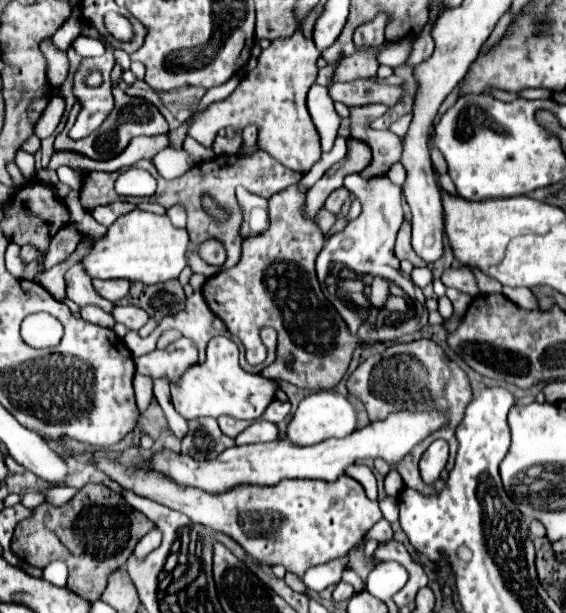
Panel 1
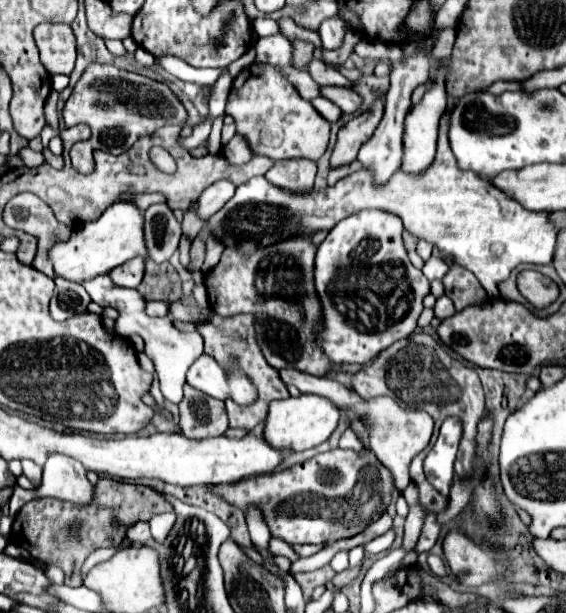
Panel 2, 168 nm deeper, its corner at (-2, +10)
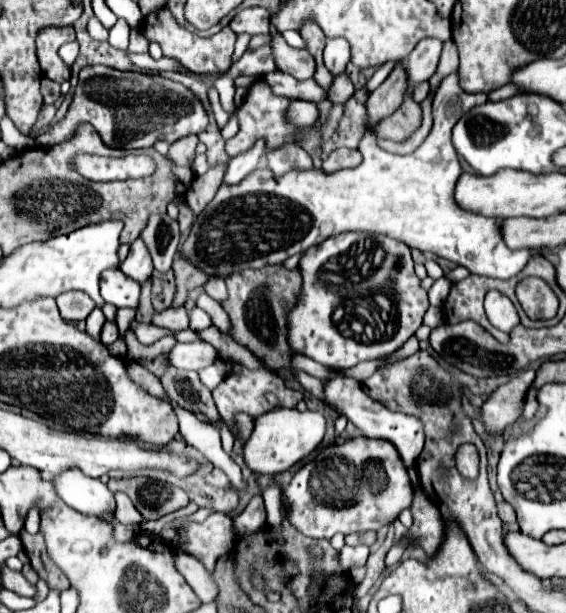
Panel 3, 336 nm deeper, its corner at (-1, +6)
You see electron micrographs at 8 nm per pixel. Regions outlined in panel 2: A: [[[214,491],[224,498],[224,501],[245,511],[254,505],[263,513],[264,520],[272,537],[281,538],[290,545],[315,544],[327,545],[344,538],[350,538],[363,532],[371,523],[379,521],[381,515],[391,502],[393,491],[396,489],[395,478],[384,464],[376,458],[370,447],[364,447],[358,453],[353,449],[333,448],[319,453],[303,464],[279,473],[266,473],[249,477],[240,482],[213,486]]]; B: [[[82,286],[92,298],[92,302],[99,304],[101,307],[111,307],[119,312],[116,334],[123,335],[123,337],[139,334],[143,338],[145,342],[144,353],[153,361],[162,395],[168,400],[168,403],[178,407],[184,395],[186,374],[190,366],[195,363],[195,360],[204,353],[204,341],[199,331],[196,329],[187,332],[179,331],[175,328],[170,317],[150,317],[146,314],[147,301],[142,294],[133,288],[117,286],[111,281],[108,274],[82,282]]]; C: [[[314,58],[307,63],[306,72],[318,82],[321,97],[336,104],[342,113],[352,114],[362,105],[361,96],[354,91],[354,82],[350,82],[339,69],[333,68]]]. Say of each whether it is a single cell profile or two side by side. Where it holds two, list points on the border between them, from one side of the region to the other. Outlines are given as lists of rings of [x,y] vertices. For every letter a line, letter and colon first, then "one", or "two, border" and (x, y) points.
A: one
B: one
C: two, border (319, 85), (335, 84), (352, 88)

